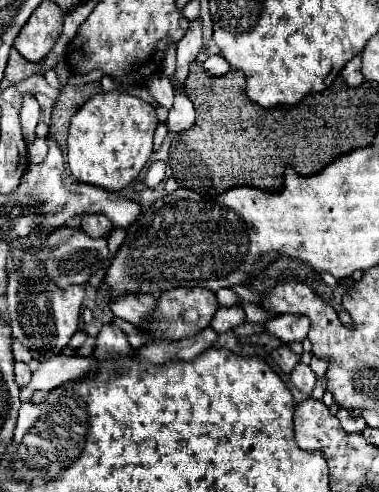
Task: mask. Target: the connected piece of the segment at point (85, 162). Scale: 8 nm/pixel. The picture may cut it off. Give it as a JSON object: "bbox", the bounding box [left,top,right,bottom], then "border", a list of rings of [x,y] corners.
{"bbox":[66,91,156,191],"border":[[[118,91],[90,97],[70,121],[66,159],[72,175],[80,183],[90,183],[106,191],[124,189],[148,163],[154,149],[156,125],[154,107],[140,97]]]}

